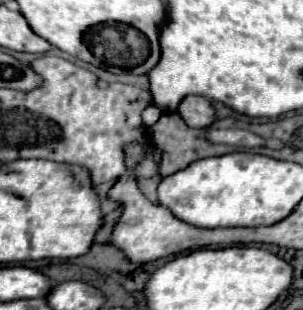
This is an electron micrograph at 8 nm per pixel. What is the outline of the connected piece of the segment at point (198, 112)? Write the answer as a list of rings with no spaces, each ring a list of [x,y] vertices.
[[[188,95],[186,99],[182,99],[182,103],[178,105],[178,113],[190,127],[210,127],[216,121],[212,101],[198,95]]]

